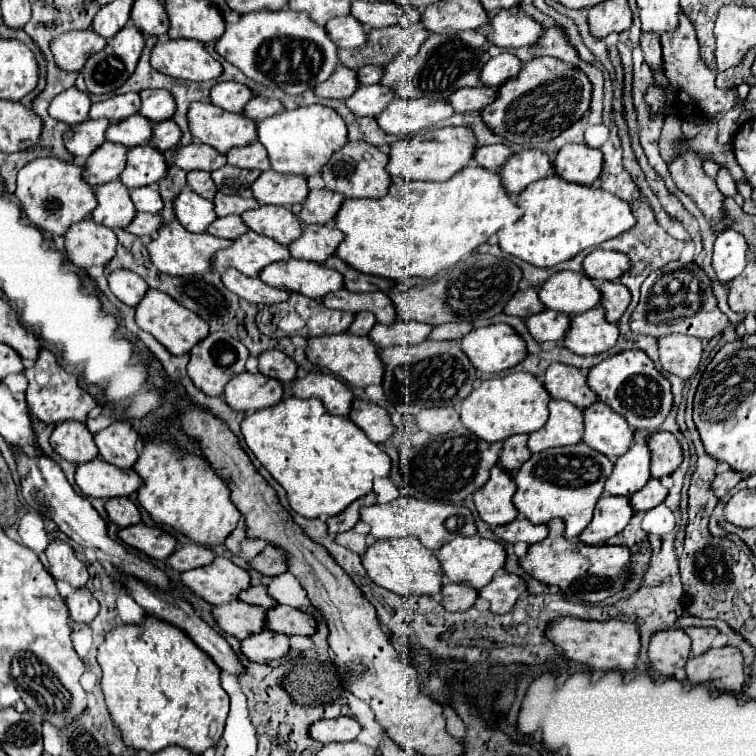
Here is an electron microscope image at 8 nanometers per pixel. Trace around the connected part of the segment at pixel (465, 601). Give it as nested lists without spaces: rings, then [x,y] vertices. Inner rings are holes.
[[[446,583],[442,587],[442,605],[448,611],[464,611],[470,609],[474,605],[474,601],[478,599],[478,591],[470,589],[468,585],[456,585],[456,583]]]

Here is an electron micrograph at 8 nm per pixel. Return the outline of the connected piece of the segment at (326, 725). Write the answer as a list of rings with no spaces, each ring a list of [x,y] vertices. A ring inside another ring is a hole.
[[[340,715],[338,719],[322,719],[310,727],[310,735],[320,743],[354,741],[362,733],[362,725],[354,717]]]

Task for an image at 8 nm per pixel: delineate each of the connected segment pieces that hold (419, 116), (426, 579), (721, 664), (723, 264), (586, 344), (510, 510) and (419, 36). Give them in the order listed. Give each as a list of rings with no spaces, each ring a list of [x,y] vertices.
[[[394,99],[378,117],[380,129],[390,135],[412,135],[440,121],[446,121],[454,113],[448,101],[428,99]]]
[[[416,537],[382,539],[376,545],[368,547],[362,563],[376,585],[398,595],[436,595],[444,583],[444,571],[440,569],[440,561],[436,559],[434,551],[424,547]]]
[[[738,647],[708,649],[698,657],[690,657],[686,663],[686,675],[692,685],[708,683],[718,691],[742,693],[750,675],[744,667],[744,655]]]
[[[724,229],[714,243],[714,255],[712,255],[712,267],[722,283],[732,281],[736,275],[740,275],[746,267],[748,259],[748,245],[746,239],[734,231]]]
[[[598,305],[586,313],[572,317],[564,347],[578,355],[598,355],[614,347],[618,335],[618,325],[604,321],[604,307]]]
[[[496,465],[490,471],[490,479],[484,487],[474,493],[474,503],[482,521],[490,527],[506,525],[518,517],[516,507],[512,505],[512,497],[516,493],[516,481],[510,471],[500,469]]]
[[[400,25],[388,27],[388,29],[370,29],[368,31],[368,43],[360,49],[340,49],[340,63],[350,69],[360,69],[366,63],[374,65],[388,65],[398,53],[408,53],[414,47],[418,49],[426,37],[428,29],[422,29],[422,25],[412,31],[404,29]]]

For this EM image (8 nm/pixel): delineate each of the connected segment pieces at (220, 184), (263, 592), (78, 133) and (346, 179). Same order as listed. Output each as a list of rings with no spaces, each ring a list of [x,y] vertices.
[[[224,165],[212,173],[212,179],[220,193],[248,195],[248,189],[258,179],[258,175],[260,175],[260,171],[256,171],[256,169],[240,169],[234,165]]]
[[[266,585],[248,587],[244,593],[240,593],[240,597],[238,597],[238,599],[240,599],[240,601],[244,601],[244,603],[250,603],[250,605],[262,605],[262,607],[266,607],[266,609],[270,609],[270,607],[274,607],[274,605],[276,605],[276,601],[268,595]]]
[[[86,119],[78,125],[72,125],[64,133],[68,151],[80,159],[88,159],[100,147],[100,143],[106,141],[108,125],[110,121],[104,121],[104,119]]]
[[[348,141],[344,149],[336,151],[330,157],[330,161],[324,165],[322,179],[330,191],[342,193],[344,197],[382,199],[388,193],[388,187],[392,183],[392,177],[386,171],[386,165],[388,165],[388,153],[380,151],[378,147],[366,141]]]

